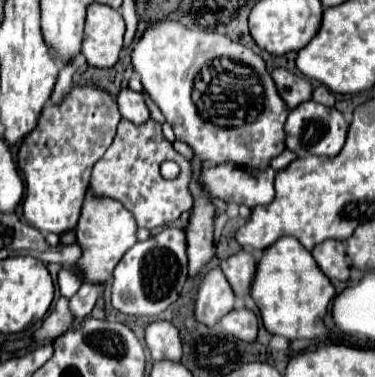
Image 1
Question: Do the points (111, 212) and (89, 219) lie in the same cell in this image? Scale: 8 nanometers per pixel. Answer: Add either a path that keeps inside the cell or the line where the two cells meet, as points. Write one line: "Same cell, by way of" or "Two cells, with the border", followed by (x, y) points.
Same cell, by way of (101, 214)

